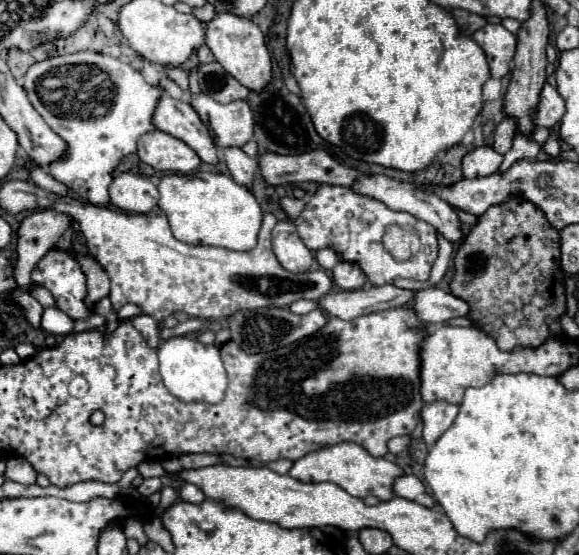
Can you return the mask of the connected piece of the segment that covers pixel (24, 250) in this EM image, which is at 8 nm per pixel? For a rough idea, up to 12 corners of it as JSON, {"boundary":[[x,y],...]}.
{"boundary":[[52,209],[32,211],[16,231],[16,283],[42,307],[48,291],[32,285],[34,265],[70,227]]}

